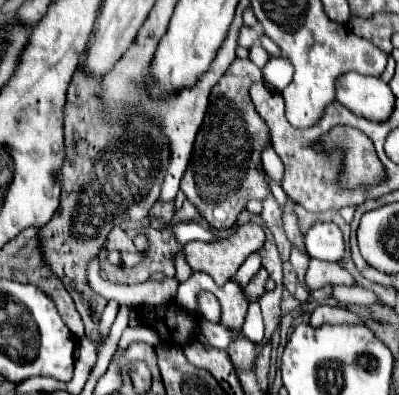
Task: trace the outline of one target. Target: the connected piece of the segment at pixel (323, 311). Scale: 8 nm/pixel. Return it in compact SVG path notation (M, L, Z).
M317 306L311 314L309 324L313 328L319 328L323 324L363 324L363 320L353 314L349 308L331 308L331 306Z

